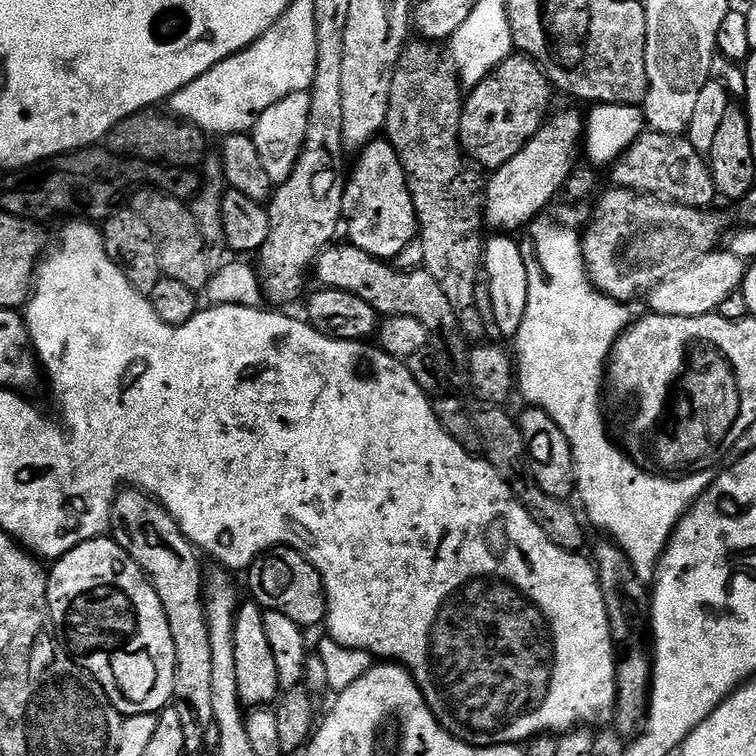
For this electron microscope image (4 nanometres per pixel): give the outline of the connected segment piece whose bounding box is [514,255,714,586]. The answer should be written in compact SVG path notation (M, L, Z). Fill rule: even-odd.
M579 255L572 256L568 260L568 264L560 264L560 260L556 256L532 256L526 259L526 278L528 279L528 293L526 294L526 318L522 318L522 326L518 330L518 334L514 337L516 344L516 352L514 351L514 372L518 377L518 392L524 395L524 404L546 410L546 414L550 414L550 418L554 418L554 422L558 422L558 426L562 430L562 434L566 434L566 438L570 442L570 450L572 451L572 460L576 463L576 490L575 495L580 496L580 500L584 503L584 512L588 515L588 520L600 532L605 532L605 537L611 538L619 548L626 554L637 574L639 580L646 586L651 585L655 581L656 568L660 562L661 555L665 546L668 544L672 531L676 528L677 522L681 520L689 508L692 507L700 495L712 484L714 476L711 471L707 472L690 472L686 476L678 476L669 478L663 474L653 474L646 472L644 469L633 463L631 455L625 451L619 452L612 445L612 440L608 437L608 432L604 429L604 412L600 409L600 395L606 392L606 365L608 363L608 354L616 344L616 339L623 334L624 329L630 323L630 315L628 316L629 305L619 300L611 300L609 296L599 292L592 285L592 279L588 276L586 266Z

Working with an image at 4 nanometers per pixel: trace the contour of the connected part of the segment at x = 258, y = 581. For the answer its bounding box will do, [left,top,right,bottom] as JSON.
[247,548,328,630]

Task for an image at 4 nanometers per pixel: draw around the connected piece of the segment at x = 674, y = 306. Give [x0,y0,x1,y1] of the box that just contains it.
[646,250,746,316]

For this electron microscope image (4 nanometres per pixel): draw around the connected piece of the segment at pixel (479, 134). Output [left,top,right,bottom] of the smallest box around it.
[460,55,554,170]

